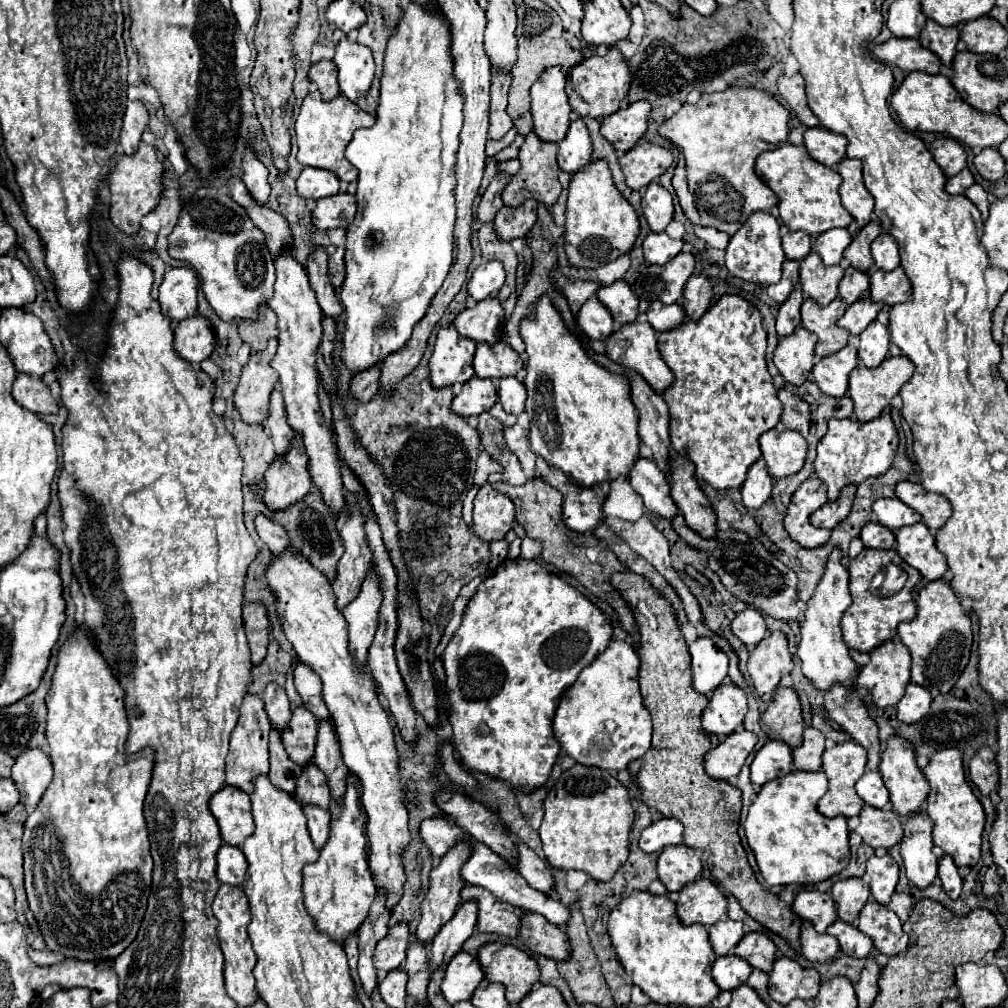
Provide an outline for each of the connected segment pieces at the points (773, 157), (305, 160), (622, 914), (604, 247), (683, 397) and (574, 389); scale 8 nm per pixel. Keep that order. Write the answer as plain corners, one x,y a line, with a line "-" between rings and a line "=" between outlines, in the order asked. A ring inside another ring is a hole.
786,143
774,151
764,151
756,159
756,175
764,183
768,183
770,189
780,199
778,201
780,219
790,229
790,233
782,237
786,259
802,261
812,251
810,235
820,235
832,227
848,227
852,223
852,215
842,207
840,195
838,195
842,177
834,169
814,161
804,149
804,145
=
314,89
302,101
302,107
300,107
300,113
298,113
298,119
294,125
296,139
298,139
298,161
302,165
334,171
340,181
352,183
352,181
356,181
358,173
344,157
344,151
352,139
352,133
360,127
370,127
370,125
374,125
374,117
370,113
362,111
356,103
348,101
344,95
338,95
334,101
326,103
326,101
322,101
320,91
=
634,891
612,909
608,935
632,983
638,985
654,1003
706,1007
718,997
720,987
710,975
714,953
708,943
708,931
704,925
680,925
676,905
668,895
=
604,159
586,165
582,171
572,175
568,187
566,205
566,233
564,249
570,265
596,269
624,253
630,253
636,237
640,233
640,223
634,207
620,195
612,181
612,173
=
722,295
698,321
690,319
672,331
660,333
658,349
674,373
674,383
664,391
670,407
670,439
674,451
688,457
696,467
696,477
714,489
742,487
750,465
762,455
758,437
774,429
782,415
782,405
764,361
766,331
762,327
762,313
738,295
=
540,295
534,311
520,321
520,337
528,353
524,385
528,391
530,449
582,487
630,473
628,481
644,499
646,509
672,519
678,507
672,501
666,473
654,461
638,457
638,413
630,401
628,379
596,365
584,353
584,345
572,337
548,295

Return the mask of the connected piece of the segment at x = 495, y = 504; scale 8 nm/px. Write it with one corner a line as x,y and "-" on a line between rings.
484,483
474,499
474,527
472,531
484,539
504,539
514,523
514,503
508,495
492,489

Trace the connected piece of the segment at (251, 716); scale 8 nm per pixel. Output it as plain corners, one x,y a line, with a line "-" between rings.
246,695
240,707
240,719
230,737
230,753
226,757
226,783
238,787
244,793
252,793
252,781
260,775
268,775
268,735
270,721
264,711
262,699
256,695

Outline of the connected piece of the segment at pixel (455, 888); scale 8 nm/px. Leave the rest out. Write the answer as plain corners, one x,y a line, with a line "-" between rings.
456,845
456,849
448,849
448,853
440,859
440,863
436,867
432,867
430,889
428,889
426,899
422,901
422,919
416,929
416,937
420,941
430,941
432,937
436,937
440,927
444,923
448,923
452,919
452,915
456,913
456,909
460,905
460,889
464,887
464,881
460,877
460,865
464,865
464,861
468,861
468,853
472,853
472,849
468,849
468,845

